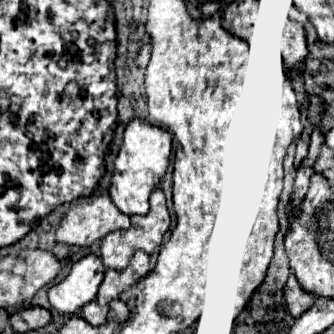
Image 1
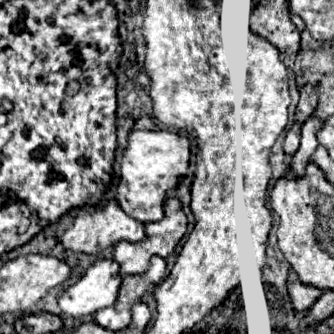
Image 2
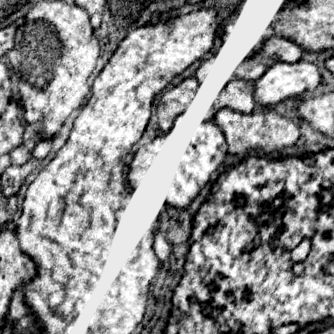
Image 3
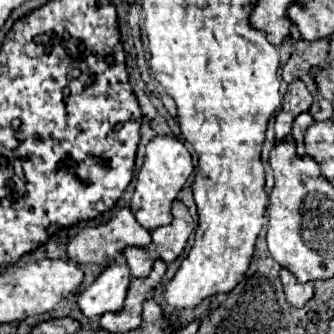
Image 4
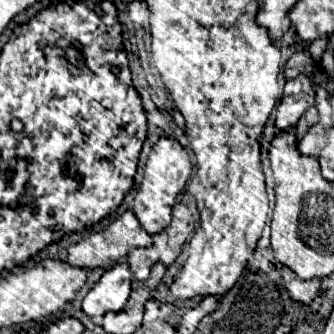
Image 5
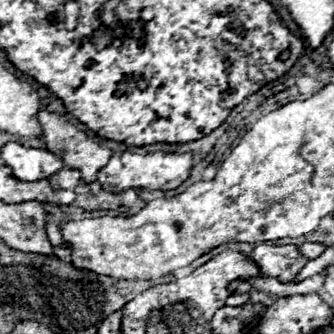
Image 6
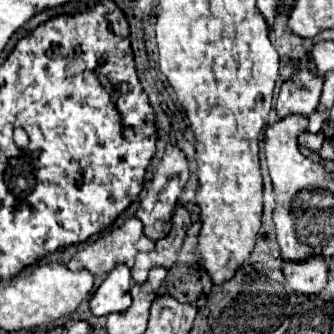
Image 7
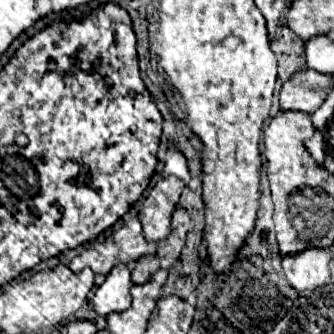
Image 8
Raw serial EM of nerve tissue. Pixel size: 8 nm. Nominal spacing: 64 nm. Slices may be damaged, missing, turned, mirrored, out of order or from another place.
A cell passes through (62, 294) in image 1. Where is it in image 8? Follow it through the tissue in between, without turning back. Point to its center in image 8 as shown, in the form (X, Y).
(115, 294)

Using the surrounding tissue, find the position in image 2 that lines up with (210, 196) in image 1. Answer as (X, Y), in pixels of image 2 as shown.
(228, 200)

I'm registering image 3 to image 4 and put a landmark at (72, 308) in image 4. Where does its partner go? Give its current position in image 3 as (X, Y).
(321, 76)

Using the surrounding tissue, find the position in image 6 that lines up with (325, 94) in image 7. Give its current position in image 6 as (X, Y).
(293, 287)

